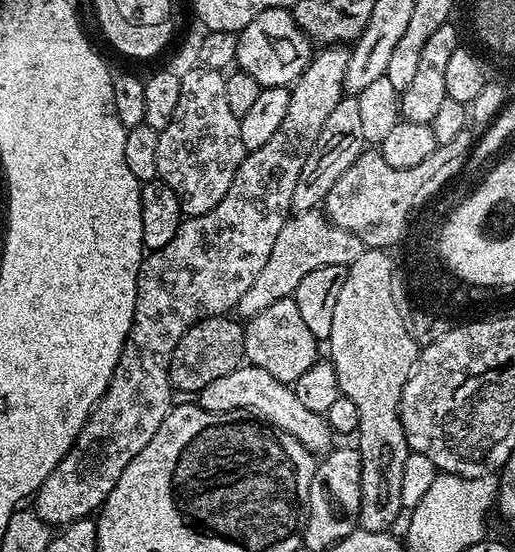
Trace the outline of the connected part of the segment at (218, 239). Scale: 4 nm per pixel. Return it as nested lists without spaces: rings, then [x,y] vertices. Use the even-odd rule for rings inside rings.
[[[329,45],[320,51],[323,52],[320,55],[318,52],[312,58],[311,64],[290,88],[289,109],[277,133],[273,133],[273,137],[269,137],[261,149],[244,154],[233,177],[233,185],[229,185],[229,193],[225,193],[225,197],[221,197],[221,201],[217,201],[209,213],[184,218],[169,245],[144,254],[137,277],[137,305],[129,337],[121,349],[113,377],[91,410],[90,417],[85,421],[69,453],[61,457],[57,469],[45,477],[33,496],[33,509],[48,525],[70,525],[98,512],[109,497],[113,485],[117,485],[117,477],[121,477],[125,465],[129,465],[129,461],[133,461],[133,457],[137,457],[137,453],[141,453],[141,449],[153,441],[153,433],[161,429],[161,421],[165,421],[172,409],[173,388],[169,365],[173,361],[173,349],[177,349],[177,341],[181,341],[181,337],[185,337],[185,333],[197,321],[208,319],[210,315],[234,312],[241,297],[245,297],[249,290],[249,285],[253,285],[257,273],[261,273],[265,261],[269,261],[269,253],[273,253],[273,245],[277,242],[277,233],[281,233],[285,221],[293,214],[291,206],[293,189],[297,189],[297,177],[301,177],[301,169],[305,169],[305,161],[309,161],[309,153],[313,153],[313,145],[317,145],[317,137],[321,137],[321,129],[325,129],[329,113],[333,113],[334,107],[345,98],[343,82],[350,50],[343,45]]]

